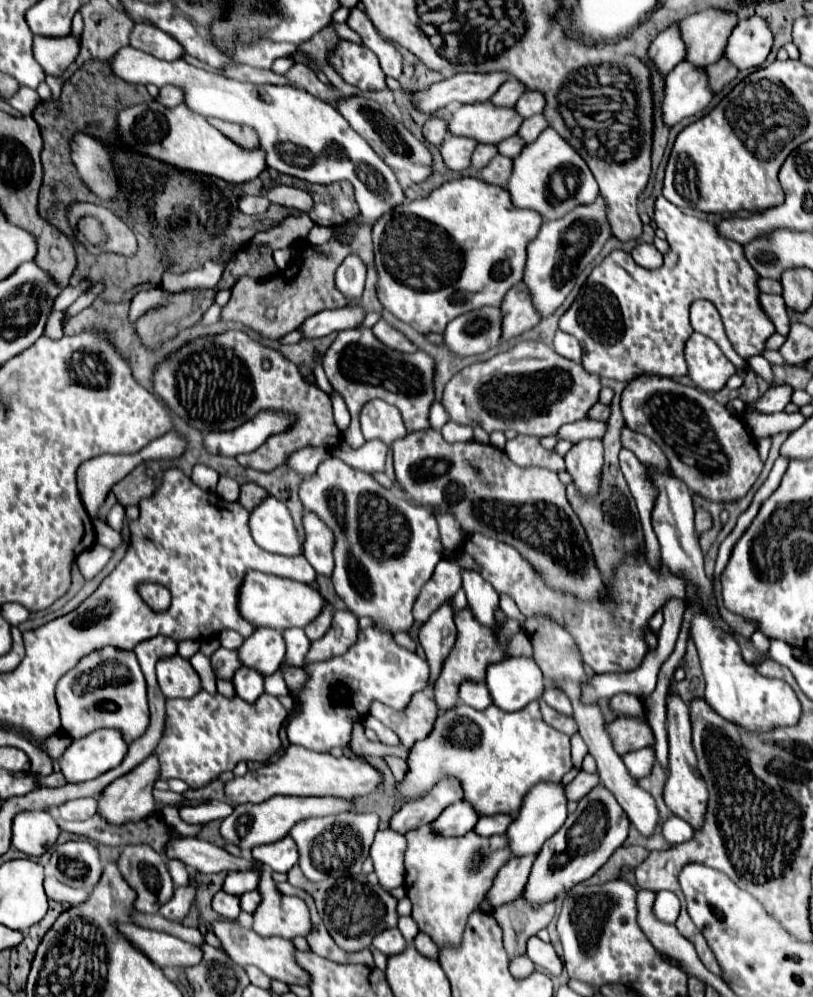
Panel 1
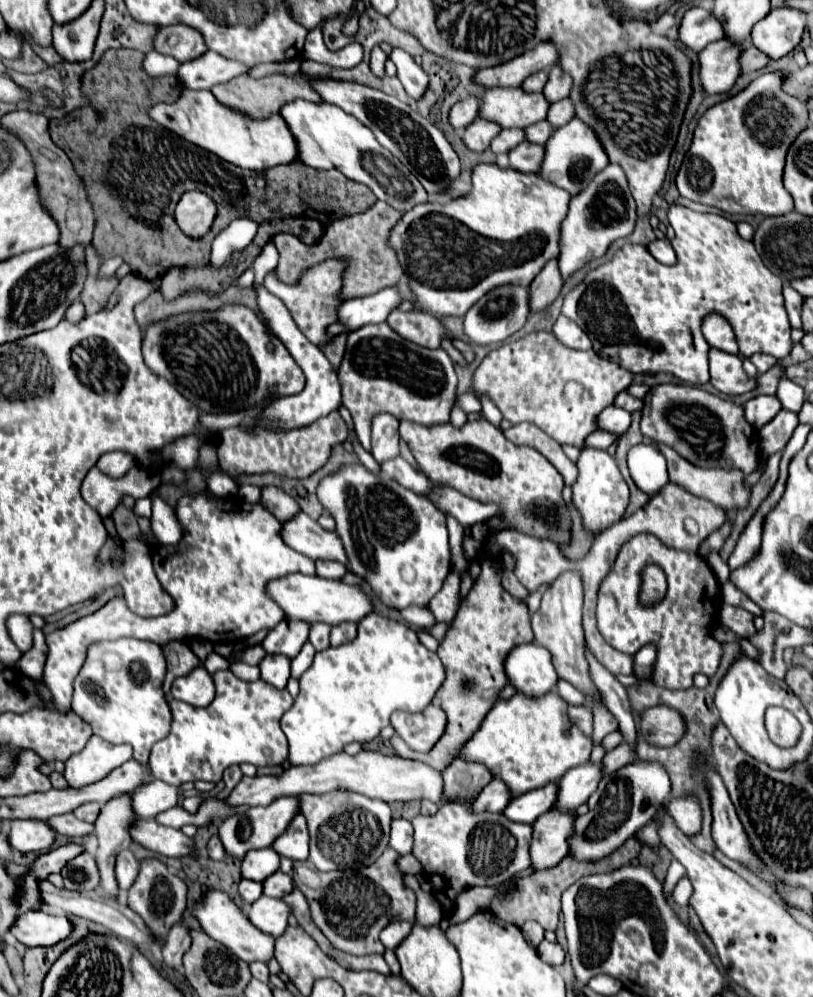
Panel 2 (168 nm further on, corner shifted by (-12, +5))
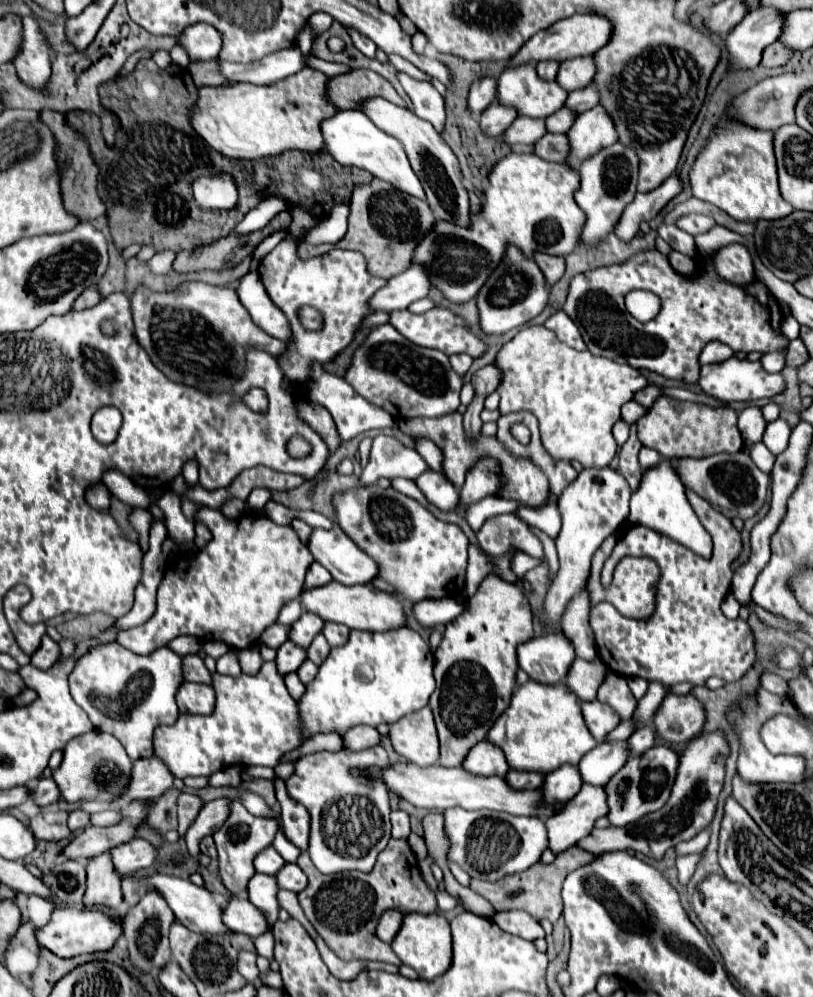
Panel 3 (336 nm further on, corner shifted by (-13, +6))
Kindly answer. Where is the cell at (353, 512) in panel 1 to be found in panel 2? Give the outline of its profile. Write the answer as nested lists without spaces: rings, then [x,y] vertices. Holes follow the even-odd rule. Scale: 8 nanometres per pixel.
[[[345,463],[335,473],[321,479],[317,487],[317,497],[337,523],[337,535],[341,537],[349,559],[349,571],[365,579],[373,595],[385,607],[405,609],[409,605],[425,607],[429,603],[431,595],[439,591],[443,579],[447,577],[447,571],[451,569],[451,551],[447,519],[427,497],[409,491],[393,479],[381,479],[361,463]]]

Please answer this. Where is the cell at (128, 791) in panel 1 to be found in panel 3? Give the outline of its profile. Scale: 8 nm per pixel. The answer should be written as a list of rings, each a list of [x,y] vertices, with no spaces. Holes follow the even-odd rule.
[[[110,854],[96,856],[86,866],[86,894],[84,894],[84,908],[88,906],[106,906],[106,908],[120,908],[122,906],[122,892],[120,892],[120,878],[110,862]]]

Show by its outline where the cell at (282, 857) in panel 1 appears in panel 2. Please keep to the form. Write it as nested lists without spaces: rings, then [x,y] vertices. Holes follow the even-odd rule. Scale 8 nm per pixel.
[[[301,813],[291,821],[291,827],[287,827],[287,831],[275,839],[271,847],[281,857],[291,861],[305,861],[309,857],[309,832]]]

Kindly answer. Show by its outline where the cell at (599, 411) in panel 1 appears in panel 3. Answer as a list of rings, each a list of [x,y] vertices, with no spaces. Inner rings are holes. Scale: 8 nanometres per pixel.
[[[648,384],[644,390],[636,392],[634,400],[640,402],[644,408],[650,408],[660,396],[662,396],[662,388],[660,388],[660,386],[654,386],[654,384]]]

